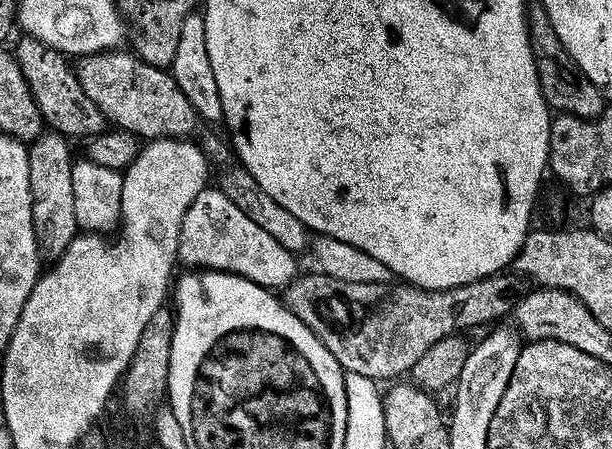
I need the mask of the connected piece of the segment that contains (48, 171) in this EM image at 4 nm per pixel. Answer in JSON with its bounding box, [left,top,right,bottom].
[28,131,80,261]

